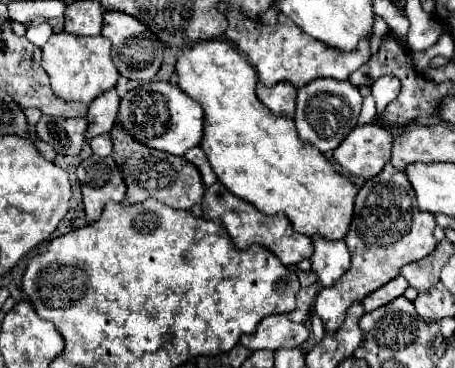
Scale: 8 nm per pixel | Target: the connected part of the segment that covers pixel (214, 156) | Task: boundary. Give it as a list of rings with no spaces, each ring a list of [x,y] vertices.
[[[203,40],[191,48],[183,48],[175,62],[175,72],[177,86],[189,98],[199,102],[205,112],[205,130],[199,146],[205,150],[219,182],[231,194],[255,204],[263,214],[287,214],[293,228],[305,236],[325,236],[331,240],[345,238],[353,218],[357,188],[347,176],[339,174],[331,162],[319,154],[319,150],[311,150],[311,146],[303,146],[303,142],[299,142],[293,120],[269,114],[255,94],[259,82],[255,68],[237,52],[233,44],[225,40]]]

